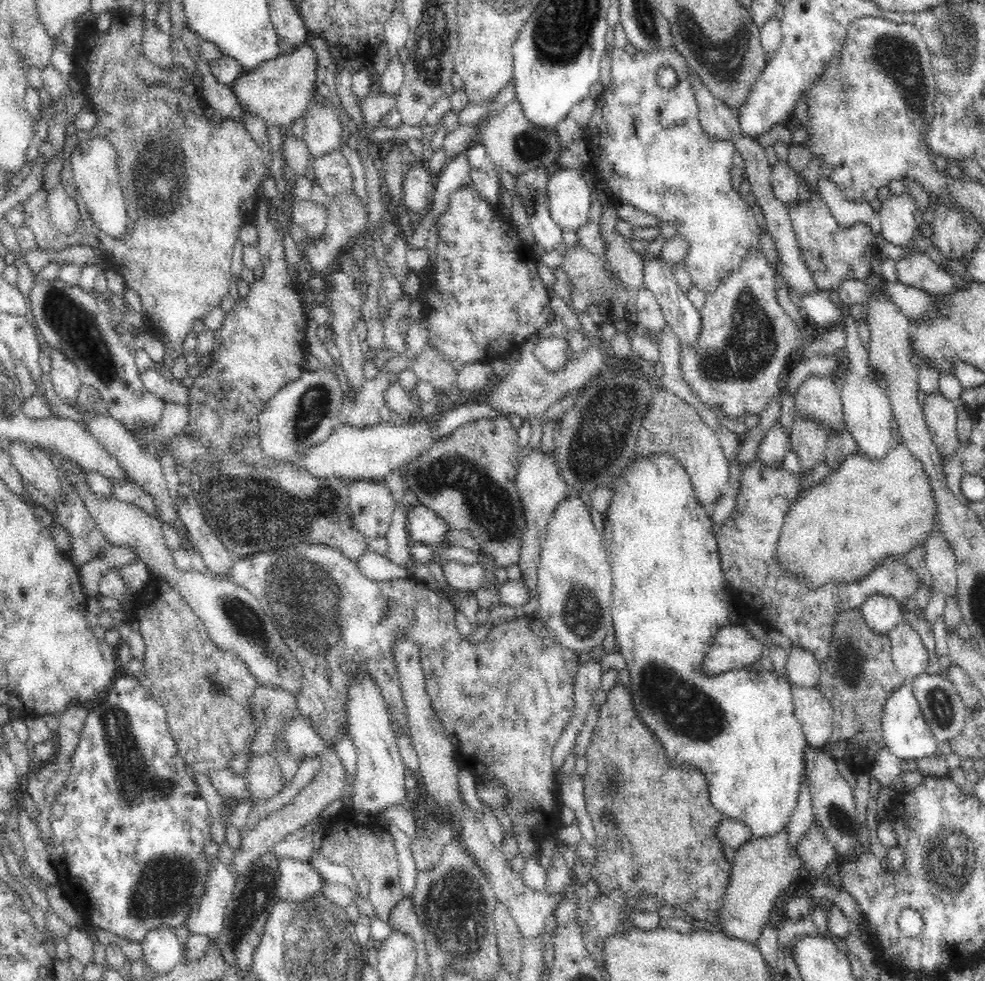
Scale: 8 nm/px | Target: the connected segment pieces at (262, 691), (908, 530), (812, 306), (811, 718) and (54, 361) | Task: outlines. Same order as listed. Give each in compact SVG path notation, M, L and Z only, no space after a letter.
M258 685L245 704L248 705L248 713L254 717L254 725L258 727L249 751L256 756L271 753L275 748L277 730L282 724L278 719L298 711L297 697L278 687Z
M893 443L884 459L870 459L861 454L848 456L838 469L831 470L824 480L806 489L791 506L784 517L775 557L787 570L795 571L796 575L807 575L814 587L861 579L886 558L905 555L915 546L924 545L936 530L934 518L938 510L931 477L924 471L924 463L904 444Z
M832 290L814 291L800 298L802 314L813 329L823 330L830 325L841 324L842 310L832 301Z
M793 686L793 701L795 704L795 717L799 719L802 730L809 746L818 750L827 744L834 728L834 708L831 702L823 695L817 687L806 688L803 686Z
M52 348L51 360L51 383L56 395L64 403L74 403L79 395L81 380L75 362L72 362L63 350Z

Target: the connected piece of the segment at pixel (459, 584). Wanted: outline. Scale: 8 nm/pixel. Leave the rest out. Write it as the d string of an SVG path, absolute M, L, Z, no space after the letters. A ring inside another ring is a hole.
M446 563L441 566L445 580L458 592L475 591L488 580L480 564Z

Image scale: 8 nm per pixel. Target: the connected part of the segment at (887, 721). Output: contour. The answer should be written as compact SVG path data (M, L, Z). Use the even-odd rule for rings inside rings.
M907 682L893 690L886 699L881 718L881 731L885 746L901 760L917 760L937 754L937 740L932 727L921 711L912 685Z

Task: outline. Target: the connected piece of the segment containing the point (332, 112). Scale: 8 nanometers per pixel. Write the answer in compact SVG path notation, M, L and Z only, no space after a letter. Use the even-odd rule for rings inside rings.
M328 100L322 105L310 105L305 116L303 139L312 159L336 151L341 142L342 122L336 106Z

